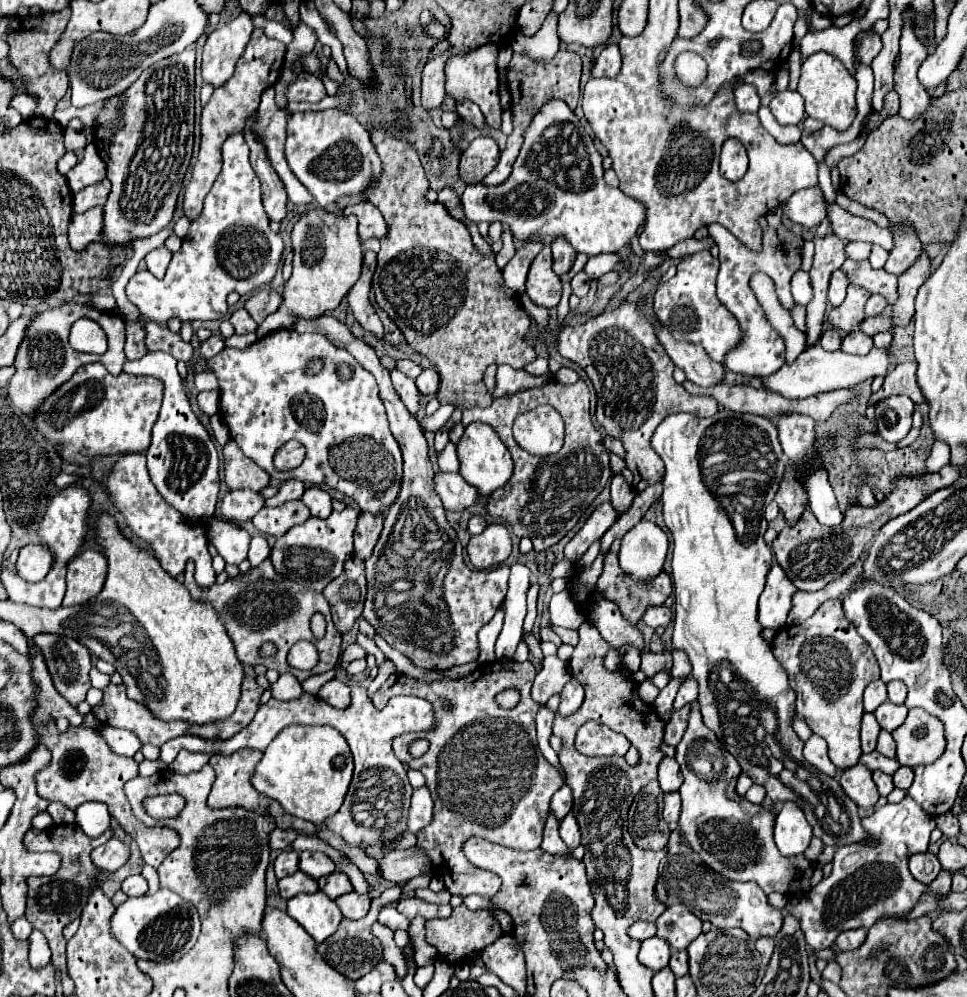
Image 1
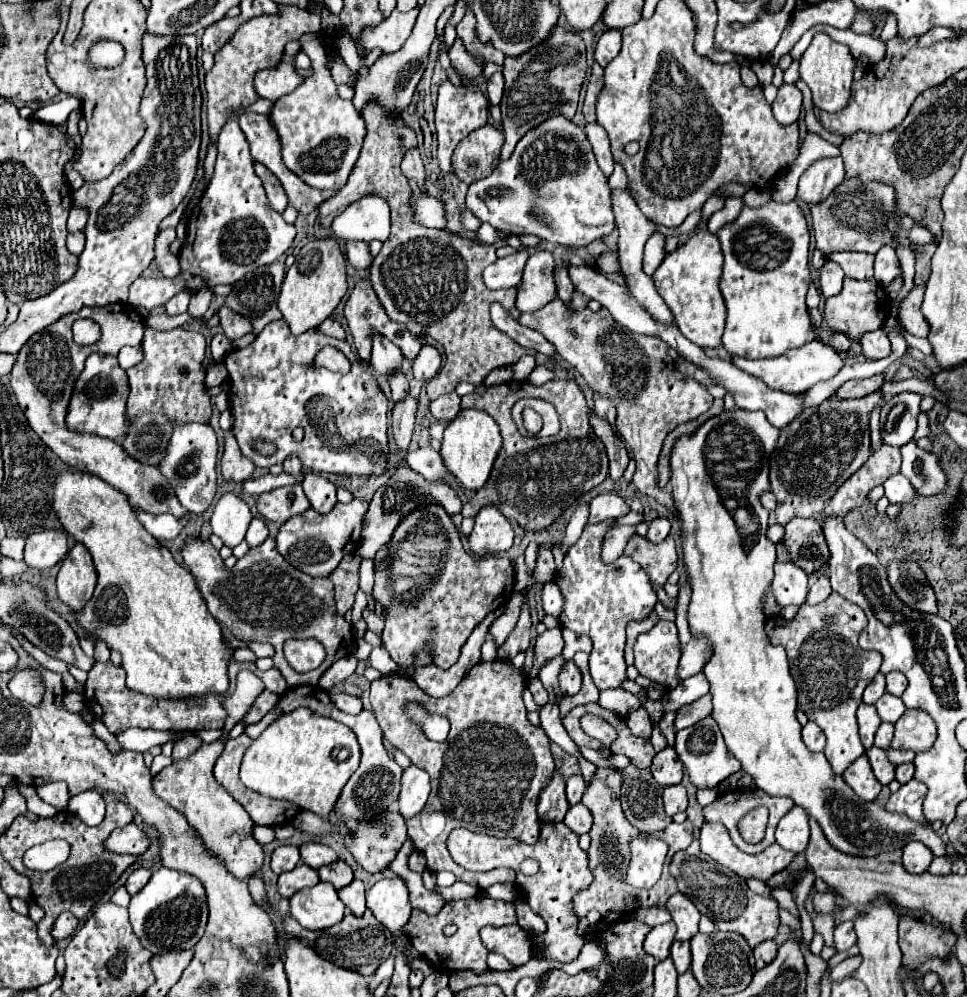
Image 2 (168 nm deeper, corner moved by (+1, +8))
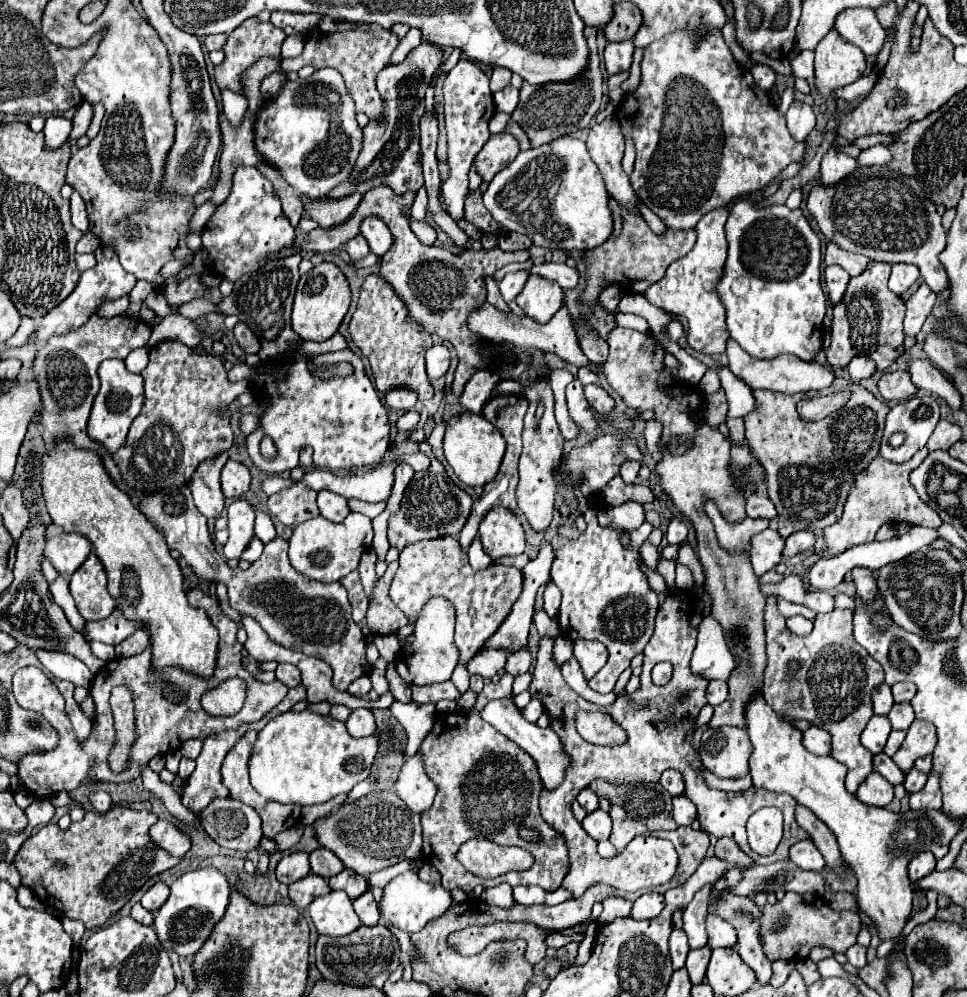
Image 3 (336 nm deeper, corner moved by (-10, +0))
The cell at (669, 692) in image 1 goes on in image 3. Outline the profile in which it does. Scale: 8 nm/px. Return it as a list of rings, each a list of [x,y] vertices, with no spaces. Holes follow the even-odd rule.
[[[708,615],[698,627],[698,645],[692,657],[692,673],[706,679],[728,679],[736,667],[734,657],[728,651],[720,623]]]

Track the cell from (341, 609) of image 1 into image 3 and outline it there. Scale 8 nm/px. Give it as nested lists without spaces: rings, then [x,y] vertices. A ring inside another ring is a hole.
[[[352,571],[348,573],[346,577],[340,579],[340,583],[346,587],[348,591],[348,597],[350,597],[350,605],[354,609],[352,617],[356,623],[360,623],[364,617],[366,617],[366,609],[368,609],[368,599],[364,595],[364,589],[362,589],[362,583],[360,583],[360,575],[358,571]]]

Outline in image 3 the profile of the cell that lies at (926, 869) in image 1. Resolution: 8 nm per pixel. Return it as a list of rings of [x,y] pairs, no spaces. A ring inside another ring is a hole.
[[[928,851],[916,853],[916,855],[912,857],[912,861],[908,863],[908,877],[910,877],[910,881],[914,883],[914,881],[926,877],[928,873],[932,873],[934,867],[936,867],[936,859],[934,859],[932,853],[928,853]]]

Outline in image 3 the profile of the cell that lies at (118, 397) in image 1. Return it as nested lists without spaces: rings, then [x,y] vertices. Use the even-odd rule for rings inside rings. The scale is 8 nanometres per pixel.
[[[108,359],[100,365],[100,393],[94,399],[94,407],[90,413],[90,421],[88,421],[88,435],[92,441],[98,441],[110,455],[116,453],[124,441],[126,441],[126,433],[132,425],[132,421],[136,419],[136,415],[142,409],[142,397],[144,397],[144,379],[142,375],[134,375],[126,369],[124,361],[120,359]]]

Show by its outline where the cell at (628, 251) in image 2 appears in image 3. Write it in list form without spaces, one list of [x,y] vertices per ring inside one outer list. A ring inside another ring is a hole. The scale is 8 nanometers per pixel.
[[[616,113],[606,115],[602,123],[594,123],[590,127],[586,139],[588,153],[592,161],[598,165],[608,193],[622,205],[628,205],[632,211],[636,209],[636,193],[630,187],[628,175],[622,169],[624,155],[624,135],[620,131],[620,121]]]

